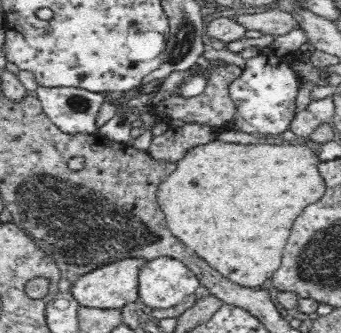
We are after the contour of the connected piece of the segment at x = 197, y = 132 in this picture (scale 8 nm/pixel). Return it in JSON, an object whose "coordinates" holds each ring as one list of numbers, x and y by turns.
{"coordinates":[[187,123,184,127,171,127,163,135,152,139,147,152,154,159,180,161,189,149,216,140,216,129,201,123]]}

